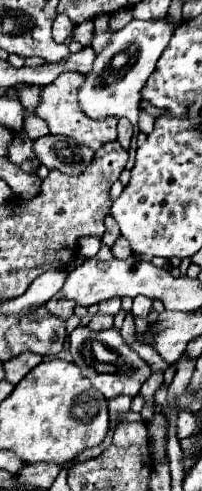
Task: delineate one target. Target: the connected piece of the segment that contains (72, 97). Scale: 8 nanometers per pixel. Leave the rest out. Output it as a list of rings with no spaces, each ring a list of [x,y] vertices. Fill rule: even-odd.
[[[65,73],[65,75],[57,77],[51,85],[43,87],[43,95],[41,95],[41,103],[37,107],[37,115],[49,123],[49,129],[51,129],[53,135],[73,137],[73,139],[81,141],[83,145],[91,147],[93,151],[97,151],[97,149],[101,149],[101,145],[111,143],[111,141],[117,139],[117,119],[91,121],[89,117],[85,117],[81,113],[79,101],[77,101],[77,91],[79,91],[81,83],[83,83],[83,75],[79,75],[79,73]]]

